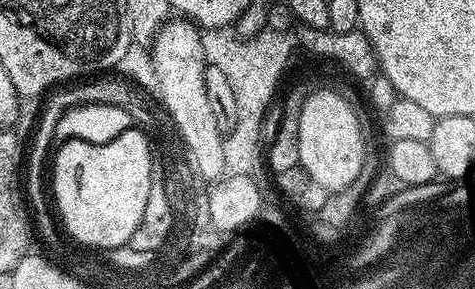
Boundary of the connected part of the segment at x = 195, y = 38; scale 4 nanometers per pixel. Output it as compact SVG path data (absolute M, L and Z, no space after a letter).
M181 16L171 17L156 31L148 46L151 66L157 73L159 85L166 95L166 105L173 111L169 116L173 129L179 126L217 126L218 115L214 115L215 103L209 96L206 73L208 63L202 50L203 35L199 27Z

